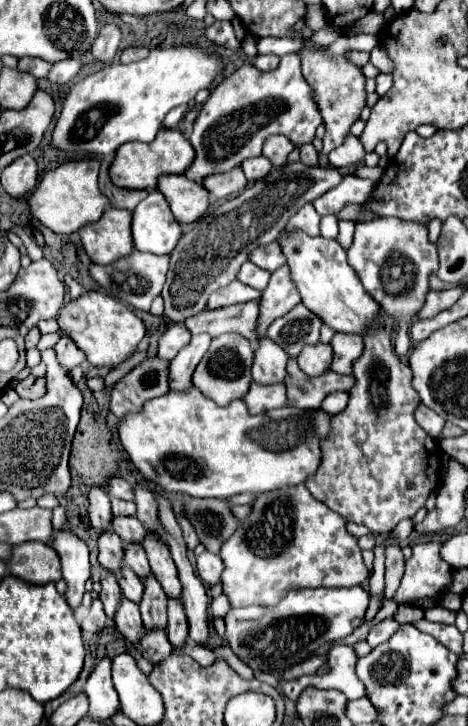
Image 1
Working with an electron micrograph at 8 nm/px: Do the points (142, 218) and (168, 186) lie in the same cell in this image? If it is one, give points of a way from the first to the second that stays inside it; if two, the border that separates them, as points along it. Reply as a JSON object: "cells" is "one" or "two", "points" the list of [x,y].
{"cells":"two","points":[[156,189],[165,197],[175,220],[184,227]]}

